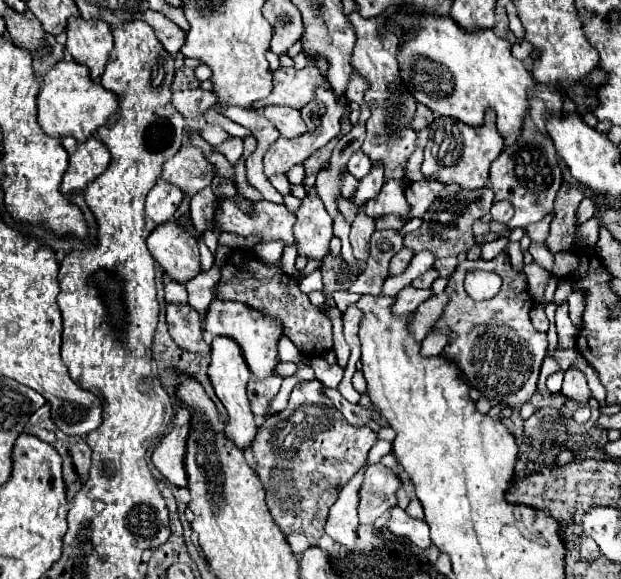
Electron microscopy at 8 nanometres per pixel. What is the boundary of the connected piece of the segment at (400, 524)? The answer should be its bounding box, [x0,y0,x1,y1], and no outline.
[388,507,432,549]

